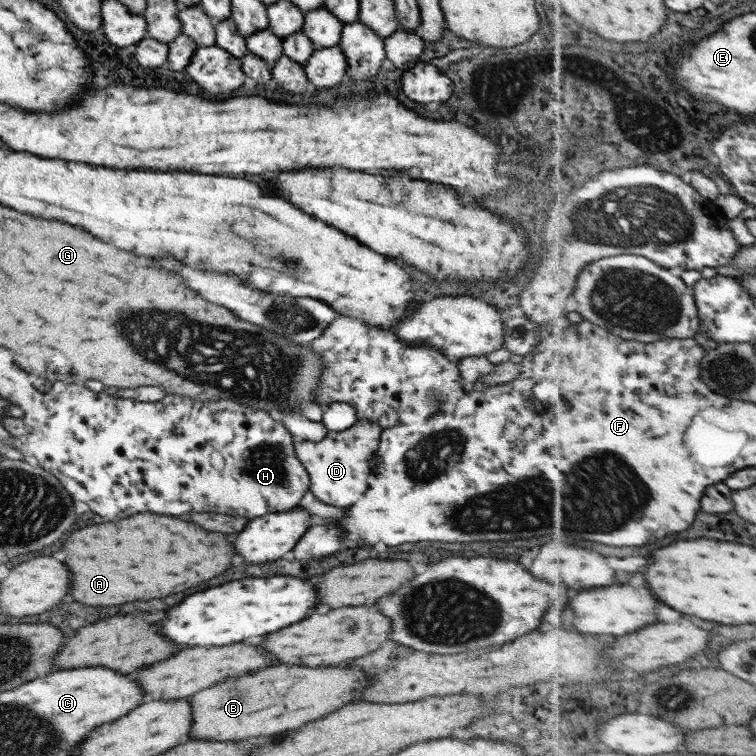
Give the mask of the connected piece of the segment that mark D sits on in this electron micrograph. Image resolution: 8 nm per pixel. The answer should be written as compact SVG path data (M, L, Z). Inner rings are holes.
M356 419L355 424L345 430L327 431L319 442L293 440L297 460L308 474L308 490L315 499L329 506L345 508L363 496L381 431L381 425L371 419Z

